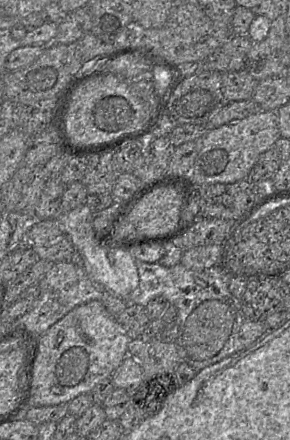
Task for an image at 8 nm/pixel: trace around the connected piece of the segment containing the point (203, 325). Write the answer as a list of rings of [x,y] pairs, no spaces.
[[[136,260],[136,265],[139,285],[128,297],[123,298],[128,300],[128,304],[146,305],[155,297],[163,297],[175,305],[179,316],[179,332],[175,341],[176,349],[181,359],[189,364],[196,373],[244,350],[270,331],[265,321],[252,321],[245,316],[241,301],[229,290],[230,276],[219,269],[217,265],[203,271],[187,269],[182,263],[166,267],[158,262],[148,263]]]

